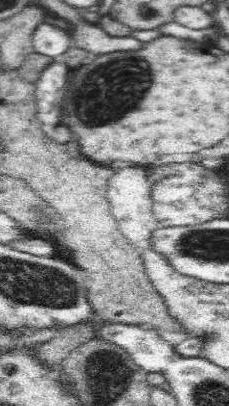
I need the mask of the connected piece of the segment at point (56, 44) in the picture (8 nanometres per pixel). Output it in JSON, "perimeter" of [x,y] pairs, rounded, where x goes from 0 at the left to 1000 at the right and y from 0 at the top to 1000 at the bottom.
{"perimeter":[[[183,52],[157,62],[131,94],[144,106],[144,126],[192,138],[240,143],[275,135],[288,123],[319,113],[306,106],[306,84],[293,74]]]}

